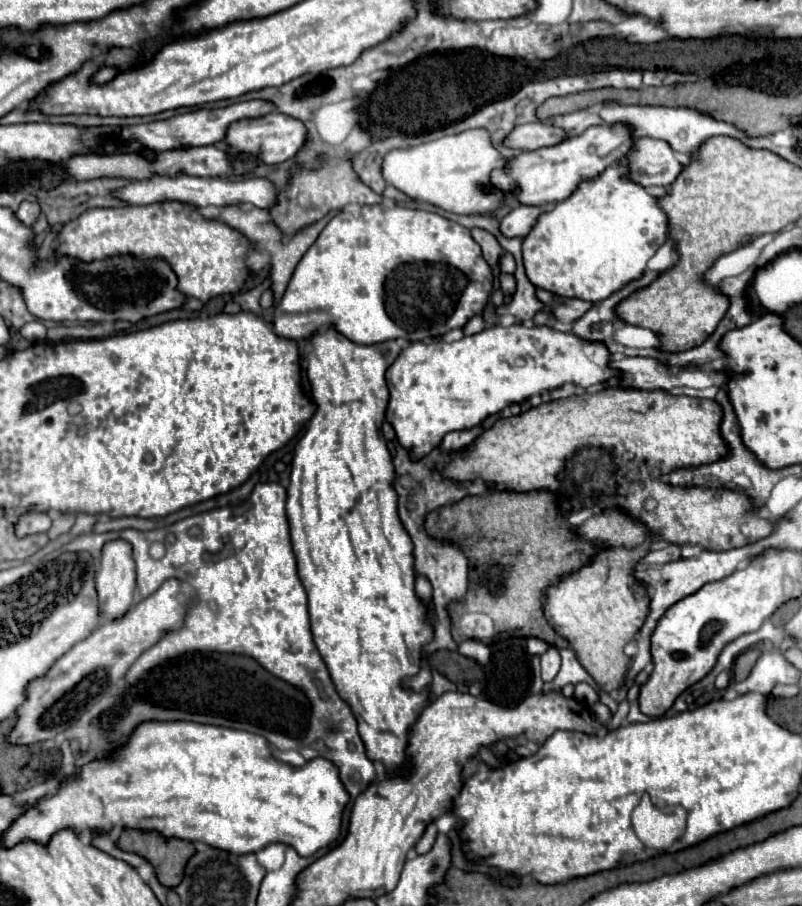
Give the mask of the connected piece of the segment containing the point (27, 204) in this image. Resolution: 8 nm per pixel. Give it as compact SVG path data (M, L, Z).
M22 201L16 211L16 217L20 217L20 221L26 225L34 225L38 215L40 215L40 205L36 201Z

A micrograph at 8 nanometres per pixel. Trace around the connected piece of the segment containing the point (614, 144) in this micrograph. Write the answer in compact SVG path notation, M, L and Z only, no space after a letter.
M624 123L588 127L578 137L570 137L554 147L542 147L536 151L520 153L512 157L504 169L496 169L496 173L492 173L492 187L512 191L516 189L516 185L520 185L518 199L520 203L524 203L500 221L500 231L506 237L526 237L536 225L540 213L544 211L544 207L538 205L552 205L568 199L582 181L596 179L606 167L622 161L634 147L632 131L634 127Z

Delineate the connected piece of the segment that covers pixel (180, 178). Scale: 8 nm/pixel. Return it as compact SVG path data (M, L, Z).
M178 173L174 177L170 175L152 175L148 179L130 179L128 185L116 189L112 193L116 199L128 203L128 205L150 205L156 201L184 201L196 207L226 207L226 205L240 205L240 203L250 203L258 209L272 209L278 203L278 189L272 181L262 179L262 177L248 177L242 181L226 179L226 177L194 177L188 173Z

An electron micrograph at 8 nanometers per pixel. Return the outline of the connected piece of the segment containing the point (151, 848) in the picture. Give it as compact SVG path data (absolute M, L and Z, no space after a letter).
M138 831L138 855L154 865L160 883L166 887L176 887L182 881L186 863L194 853L196 847L190 841L166 839L158 831Z

